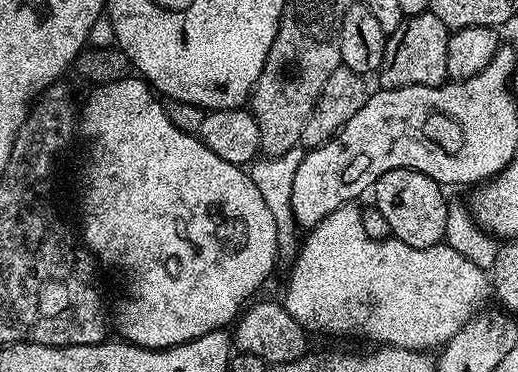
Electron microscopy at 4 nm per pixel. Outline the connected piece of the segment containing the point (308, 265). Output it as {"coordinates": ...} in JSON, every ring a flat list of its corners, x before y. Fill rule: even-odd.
{"coordinates":[[351,202,334,209,334,213,330,213,321,223,317,223,315,227,305,234,308,235,305,239,303,236,302,242,298,247,300,256,297,257,296,264,293,265,292,272,288,275,288,288,285,289,284,296,282,296,286,313,290,313,290,317,294,317,294,321,298,321,298,325,302,325,304,330,309,333,321,331,324,335,361,335,364,339,373,339,376,342,373,344,376,345,401,347,402,349,425,353,443,347,466,325,466,321,470,321,473,315,487,304,484,302,490,299,489,272,478,269,478,265,474,265,471,261,466,261,466,257,462,257,462,253,457,253,455,249,450,249,450,245,446,242,442,242,434,248,436,263,428,263,428,257,430,257,428,251,414,249,410,245,406,245,402,241,391,237,386,239,366,237,366,229,362,229,362,210,359,206,356,206,355,202]]}

